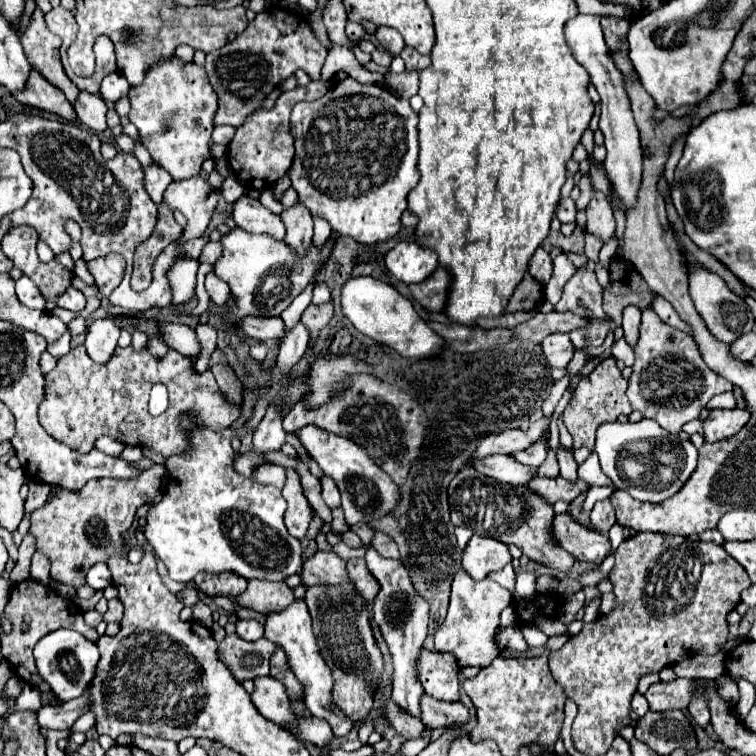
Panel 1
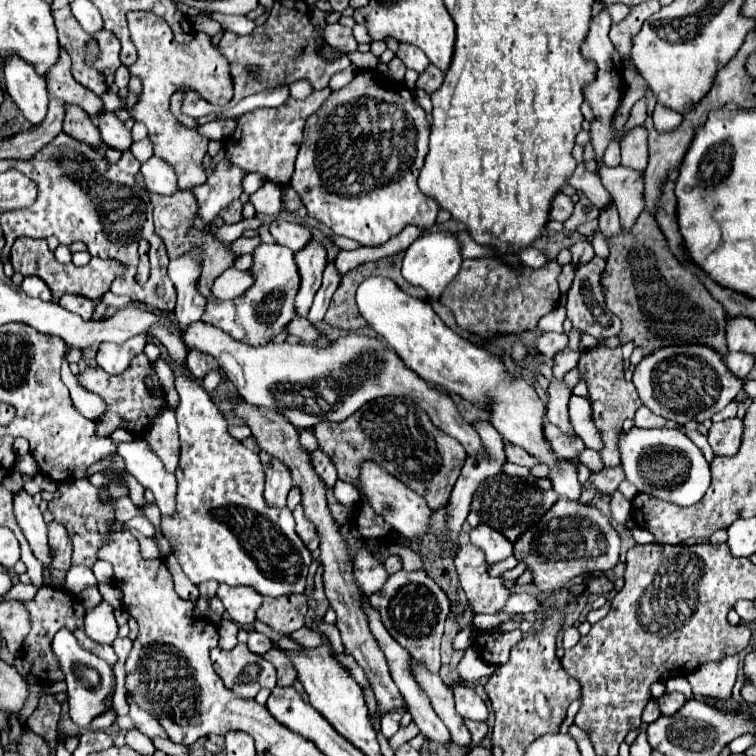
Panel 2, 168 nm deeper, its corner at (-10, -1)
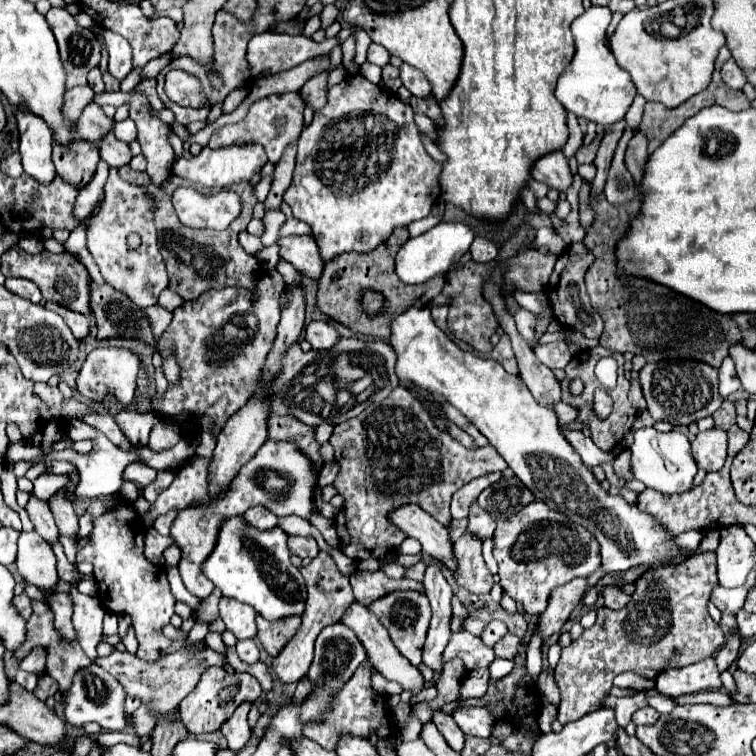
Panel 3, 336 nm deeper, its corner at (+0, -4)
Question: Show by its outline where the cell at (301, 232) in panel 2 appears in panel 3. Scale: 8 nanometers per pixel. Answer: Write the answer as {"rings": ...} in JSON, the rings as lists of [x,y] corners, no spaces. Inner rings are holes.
{"rings":[[[310,234],[304,236],[288,236],[280,240],[280,258],[290,262],[302,276],[312,280],[320,280],[324,270],[324,260],[320,256],[316,240]]]}

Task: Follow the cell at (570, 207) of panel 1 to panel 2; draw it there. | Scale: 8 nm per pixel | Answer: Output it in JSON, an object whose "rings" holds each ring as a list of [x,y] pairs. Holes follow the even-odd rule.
{"rings":[[[558,193],[558,195],[554,197],[554,201],[552,201],[550,219],[564,223],[564,221],[572,215],[572,211],[574,211],[574,203],[572,203],[572,199],[570,199],[568,195],[564,195],[564,193]]]}

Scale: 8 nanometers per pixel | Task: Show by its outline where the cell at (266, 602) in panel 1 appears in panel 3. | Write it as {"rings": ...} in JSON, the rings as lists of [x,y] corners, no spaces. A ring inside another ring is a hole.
{"rings":[[[258,616],[256,624],[258,624],[258,640],[262,642],[264,650],[274,658],[288,644],[288,640],[298,632],[302,622],[300,618],[294,618],[294,616],[282,622],[268,622],[262,616]]]}

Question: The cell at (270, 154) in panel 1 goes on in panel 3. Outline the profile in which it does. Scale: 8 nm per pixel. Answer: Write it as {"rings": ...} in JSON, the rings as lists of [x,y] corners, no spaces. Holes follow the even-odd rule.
{"rings":[[[286,92],[286,94],[274,94],[268,98],[262,98],[258,102],[254,102],[250,106],[250,112],[244,120],[240,120],[238,124],[226,124],[220,130],[216,130],[210,136],[208,146],[212,148],[220,148],[220,146],[230,146],[230,144],[250,144],[250,142],[258,142],[264,146],[268,160],[270,162],[278,162],[284,148],[290,144],[296,144],[300,138],[300,132],[304,128],[304,100],[300,98],[298,92]]]}

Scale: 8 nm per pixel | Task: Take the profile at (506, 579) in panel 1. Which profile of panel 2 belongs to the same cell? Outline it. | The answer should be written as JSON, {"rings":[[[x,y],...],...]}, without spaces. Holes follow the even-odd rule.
{"rings":[[[512,556],[504,561],[498,563],[498,565],[494,565],[494,569],[490,569],[488,573],[490,575],[494,575],[494,577],[500,577],[502,573],[506,573],[506,571],[510,571],[518,564],[517,560]]]}

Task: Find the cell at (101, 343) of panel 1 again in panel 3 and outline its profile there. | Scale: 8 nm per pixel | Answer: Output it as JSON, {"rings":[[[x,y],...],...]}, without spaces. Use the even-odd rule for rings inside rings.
{"rings":[[[96,348],[88,354],[82,370],[76,378],[76,390],[80,396],[92,402],[104,402],[106,396],[116,396],[118,400],[130,400],[136,390],[136,376],[140,370],[140,360],[134,352],[124,348]]]}

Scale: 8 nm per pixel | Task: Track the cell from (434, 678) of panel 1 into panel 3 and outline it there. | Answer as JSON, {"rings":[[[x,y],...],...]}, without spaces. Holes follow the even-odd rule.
{"rings":[[[464,708],[454,712],[454,720],[468,736],[488,738],[494,728],[494,718],[486,708]]]}

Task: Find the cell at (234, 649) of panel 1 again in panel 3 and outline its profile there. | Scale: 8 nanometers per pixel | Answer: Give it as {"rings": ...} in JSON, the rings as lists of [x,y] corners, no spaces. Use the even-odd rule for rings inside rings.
{"rings":[[[216,666],[208,668],[202,674],[200,684],[180,702],[180,718],[192,734],[204,734],[204,732],[220,730],[220,726],[234,714],[234,710],[240,706],[240,702],[244,702],[244,700],[254,702],[260,696],[262,688],[254,676],[250,676],[246,672],[234,674],[232,680],[230,680],[230,676],[232,674],[226,674],[224,668],[216,668]],[[226,684],[230,684],[230,686],[226,686]]]}

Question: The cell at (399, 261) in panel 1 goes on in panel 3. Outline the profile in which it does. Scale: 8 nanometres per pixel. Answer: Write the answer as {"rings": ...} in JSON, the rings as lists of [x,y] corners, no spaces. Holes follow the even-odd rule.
{"rings":[[[440,222],[432,230],[410,238],[396,256],[396,274],[406,284],[422,284],[436,274],[448,272],[452,264],[456,264],[470,248],[474,240],[474,232],[466,222]]]}

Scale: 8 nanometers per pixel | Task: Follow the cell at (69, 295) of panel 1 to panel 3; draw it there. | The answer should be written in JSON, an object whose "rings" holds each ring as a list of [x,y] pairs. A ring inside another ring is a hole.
{"rings":[[[46,302],[46,308],[52,310],[52,312],[56,312],[56,314],[60,314],[60,316],[68,322],[70,330],[74,332],[74,336],[76,336],[78,340],[84,340],[84,338],[90,334],[90,316],[72,312],[72,310],[68,310],[68,308],[60,308],[60,304],[52,304],[52,302]]]}

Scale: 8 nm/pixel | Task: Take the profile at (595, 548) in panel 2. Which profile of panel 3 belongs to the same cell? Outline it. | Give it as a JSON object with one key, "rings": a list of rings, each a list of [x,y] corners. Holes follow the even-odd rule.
{"rings":[[[532,500],[518,514],[498,520],[494,558],[500,566],[498,574],[504,592],[522,604],[526,614],[540,616],[546,610],[552,588],[568,584],[576,576],[590,576],[600,568],[600,546],[584,526],[550,510],[542,500]]]}

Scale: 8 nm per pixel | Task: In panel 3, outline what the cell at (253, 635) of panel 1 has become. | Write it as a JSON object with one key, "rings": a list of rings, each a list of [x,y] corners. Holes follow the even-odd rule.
{"rings":[[[238,640],[236,652],[238,652],[240,660],[246,664],[258,662],[258,646],[254,644],[254,640]]]}

